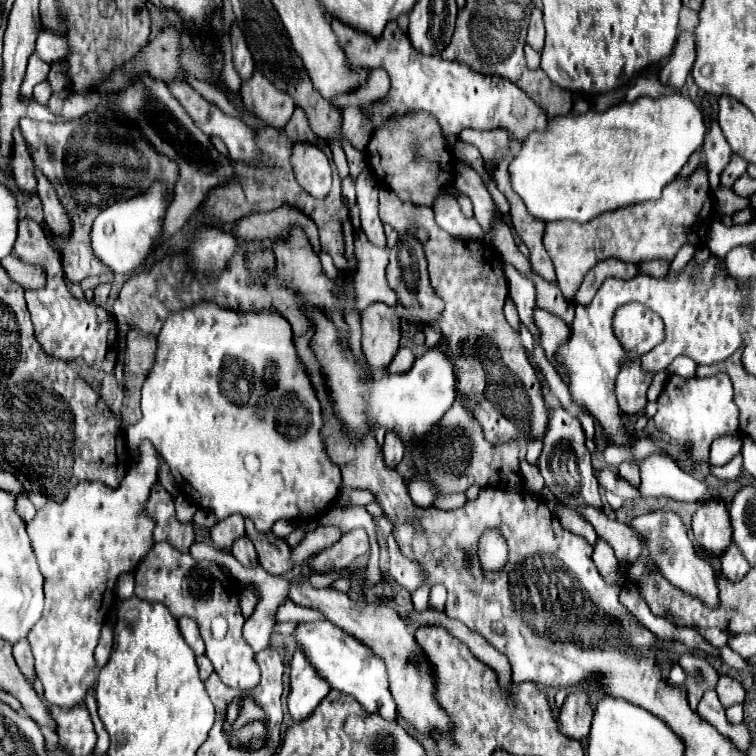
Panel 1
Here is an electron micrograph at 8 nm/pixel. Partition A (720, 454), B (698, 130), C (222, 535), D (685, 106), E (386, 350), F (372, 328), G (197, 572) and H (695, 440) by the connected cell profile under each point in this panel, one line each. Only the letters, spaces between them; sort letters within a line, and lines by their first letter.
A
B D
C
E F
G
H

